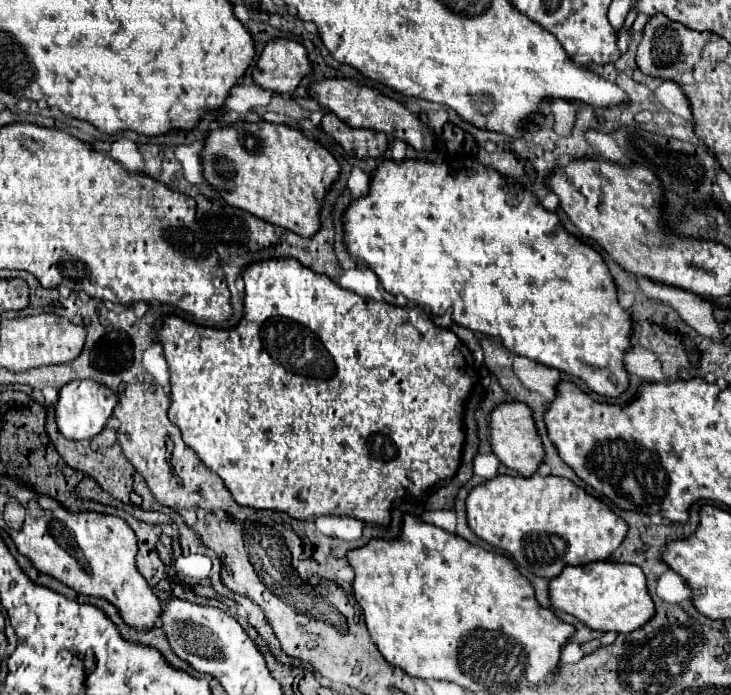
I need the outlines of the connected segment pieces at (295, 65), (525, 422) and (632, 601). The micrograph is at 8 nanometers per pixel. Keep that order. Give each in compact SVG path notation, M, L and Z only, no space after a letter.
M275 37L265 45L265 49L263 49L259 61L257 61L257 69L253 69L251 77L259 87L265 85L265 89L275 91L275 93L291 93L291 91L297 89L299 81L307 73L311 73L311 61L307 57L305 47L301 43L297 43L297 41L293 41L293 39Z
M519 401L499 403L491 411L491 415L489 415L489 443L491 443L493 453L497 455L497 459L503 465L519 471L525 477L533 475L537 465L543 461L543 445L535 431L535 423L531 419L531 409L525 403L519 403Z
M593 561L587 563L587 569L567 565L561 575L549 581L549 601L555 609L573 615L595 631L631 633L655 615L643 571L637 565L623 565L613 561Z

